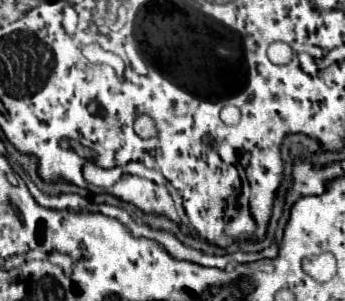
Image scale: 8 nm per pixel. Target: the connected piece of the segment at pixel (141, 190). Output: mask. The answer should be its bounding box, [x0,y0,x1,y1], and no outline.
[109,174,171,218]

